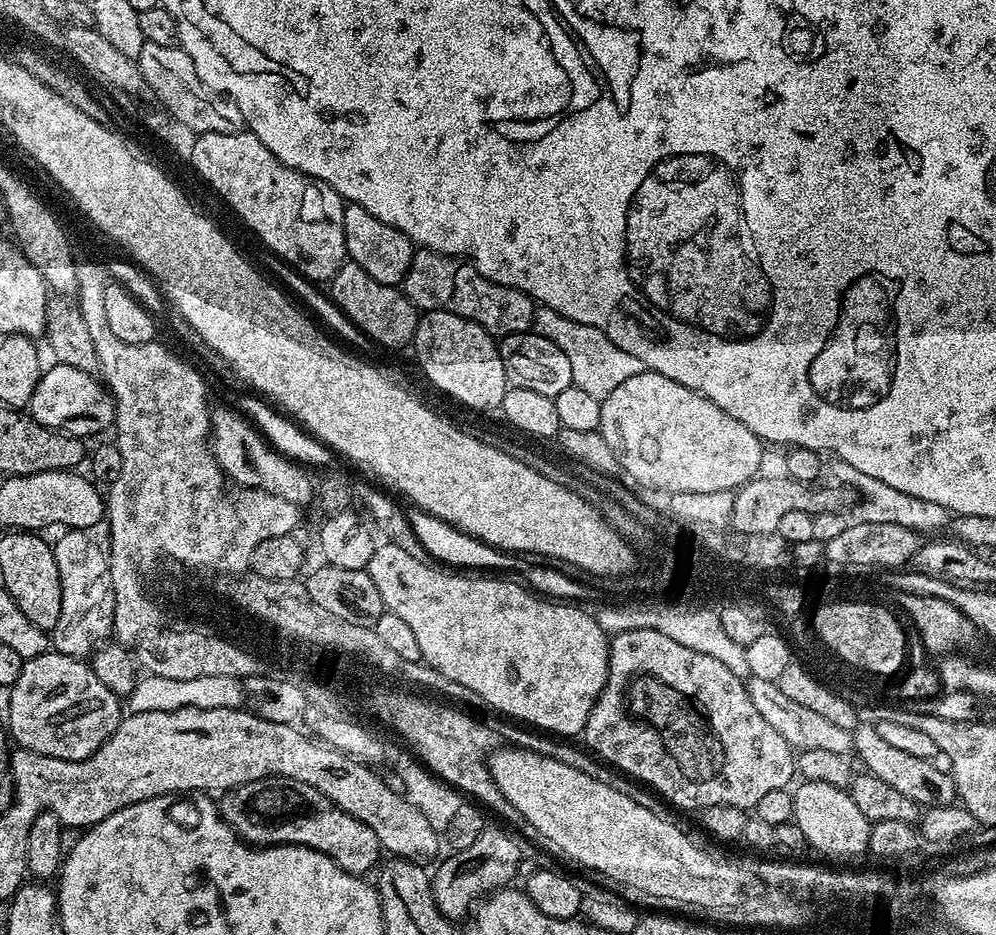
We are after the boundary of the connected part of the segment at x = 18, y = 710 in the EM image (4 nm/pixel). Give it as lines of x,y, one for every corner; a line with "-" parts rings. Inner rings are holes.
49,650
41,656
24,661
22,674
18,674
18,682
12,684
7,696
6,728
11,739
29,752
46,754
50,758
88,760
90,754
94,754
94,750
98,750
108,741
110,734
114,734
122,719
121,697
106,690
106,685
99,680
98,674
94,674
91,663
85,662
79,656
67,656
55,650

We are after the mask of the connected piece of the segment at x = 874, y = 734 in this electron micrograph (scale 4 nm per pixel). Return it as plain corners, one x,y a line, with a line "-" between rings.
860,726
854,732
854,750
860,754
860,760
865,764
867,771
877,776
886,786
894,786
906,798
914,798
914,802
921,806
948,806
954,800
954,785
951,775
943,767
931,764
896,744
891,744
883,736
881,729
876,726

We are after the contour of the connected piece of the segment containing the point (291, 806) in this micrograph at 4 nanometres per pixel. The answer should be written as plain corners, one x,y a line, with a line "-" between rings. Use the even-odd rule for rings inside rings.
281,776
258,778
258,782
246,782
246,786
238,786
223,793
219,797
218,807
220,817
235,830
237,836
247,841
249,845
297,844
306,846
310,850
318,850
326,854
334,863
342,866
342,870
352,872
355,876
364,876
372,867
375,869
381,863
382,849
378,842
378,834
374,834
374,830
370,830
366,822
358,822
358,818
334,806
334,802
318,794
314,786
306,786
306,782
294,782
294,778
282,778

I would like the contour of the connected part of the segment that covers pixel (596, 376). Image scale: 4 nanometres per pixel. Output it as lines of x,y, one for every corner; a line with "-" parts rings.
543,306
537,307
534,318
532,319
532,328
542,338
550,338
562,354
570,362
570,374
572,382
578,386
578,390
587,390
593,398
600,401
605,400
616,387
622,386
622,382
634,378
634,374
642,374
646,371
642,362
634,358
634,354
626,354
622,346
614,346
602,330
594,326
586,326
582,322
574,322
574,318
566,318
558,314
558,310
550,310

